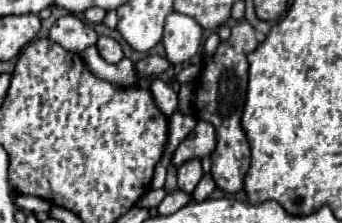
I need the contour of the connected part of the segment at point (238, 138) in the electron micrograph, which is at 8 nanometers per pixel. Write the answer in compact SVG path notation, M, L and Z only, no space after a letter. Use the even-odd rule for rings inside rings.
M245 19L235 23L231 29L231 37L221 41L217 51L211 57L203 59L203 71L197 81L197 117L215 125L217 129L217 147L211 153L211 175L219 189L225 193L237 193L243 189L243 179L249 169L249 143L241 129L241 109L247 93L249 79L249 63L247 55L255 51L259 45L255 37L255 29Z

